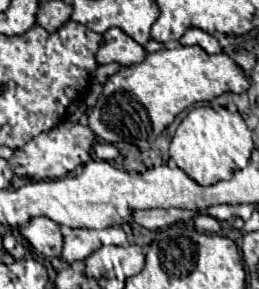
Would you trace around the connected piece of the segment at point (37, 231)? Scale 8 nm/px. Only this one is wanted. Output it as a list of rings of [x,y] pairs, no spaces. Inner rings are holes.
[[[46,217],[30,219],[28,227],[20,231],[20,235],[34,247],[36,253],[46,257],[60,257],[62,255],[62,233],[60,225]]]

